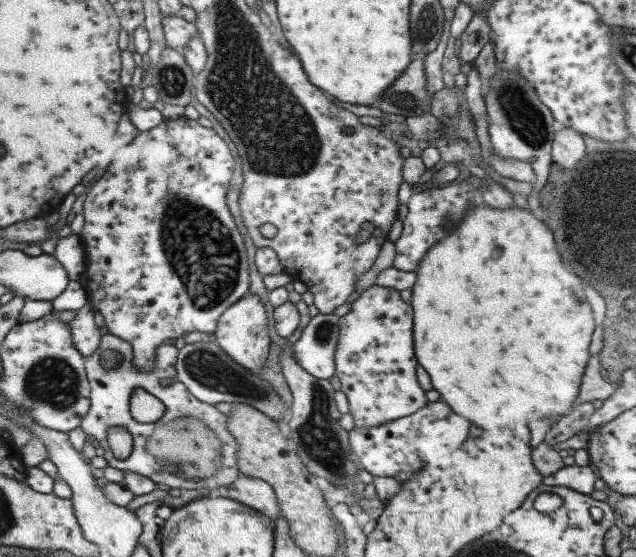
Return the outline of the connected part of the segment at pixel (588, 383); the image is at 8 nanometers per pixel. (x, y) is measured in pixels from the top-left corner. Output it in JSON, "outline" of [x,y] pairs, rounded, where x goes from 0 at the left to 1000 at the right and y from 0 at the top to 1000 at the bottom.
{"outline":[[[937,634],[925,646],[921,666],[915,677],[915,691],[912,691],[912,709],[903,724],[903,731],[918,722],[934,720],[934,716],[956,716],[962,706],[967,706],[972,693],[965,697],[961,688],[953,686],[943,671],[943,662],[947,662],[943,634]]]}

